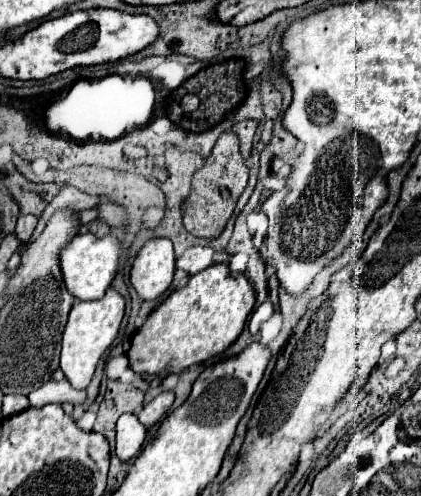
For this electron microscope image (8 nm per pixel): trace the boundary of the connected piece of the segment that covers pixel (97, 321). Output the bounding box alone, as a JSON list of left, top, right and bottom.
[60,287,124,389]

